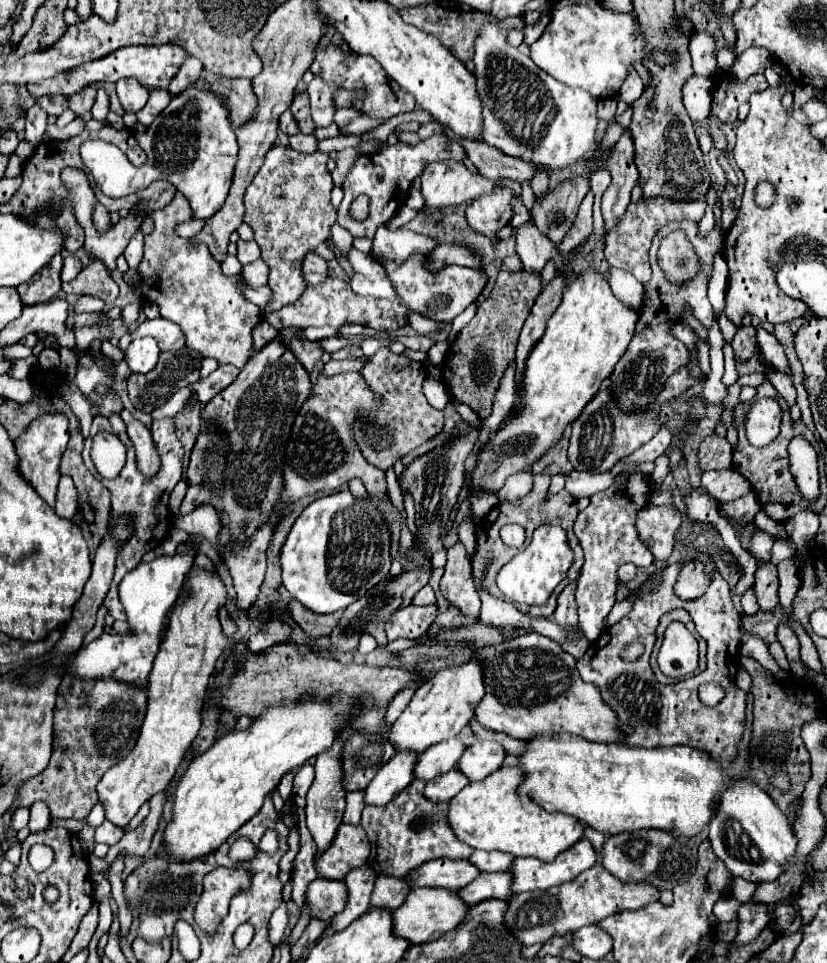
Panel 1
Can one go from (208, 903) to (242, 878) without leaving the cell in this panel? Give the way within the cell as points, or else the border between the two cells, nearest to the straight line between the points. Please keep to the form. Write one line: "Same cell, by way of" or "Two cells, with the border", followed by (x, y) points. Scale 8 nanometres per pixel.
Same cell, by way of (224, 892)

